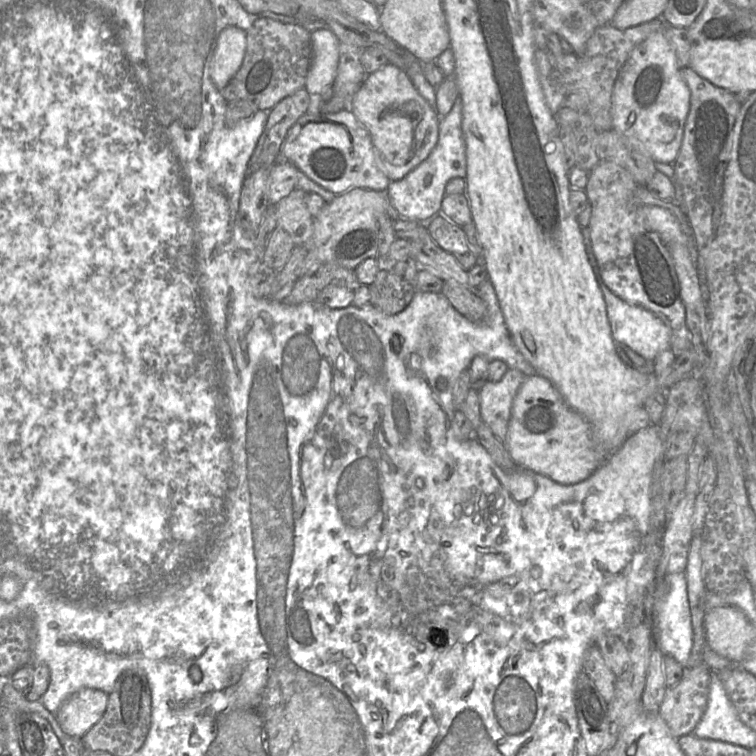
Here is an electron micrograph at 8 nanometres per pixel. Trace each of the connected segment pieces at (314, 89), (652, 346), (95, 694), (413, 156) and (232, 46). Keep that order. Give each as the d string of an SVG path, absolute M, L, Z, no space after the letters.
M321 28L310 33L312 58L305 82L309 95L321 95L326 102L337 73L340 41L334 32Z
M582 227L581 234L583 237L587 258L603 294L606 305L607 318L610 324L611 334L614 338L614 341L625 344L637 354L642 356L644 359L648 361L654 361L654 359L656 359L656 357L662 351L670 348L672 345L672 335L670 328L663 322L660 317L658 317L654 313L640 306L626 302L625 300L616 296L606 285L604 285L601 276L597 275L596 269L594 268L595 261L593 257L595 257L595 255L592 247L589 247L589 245L591 244L588 244L585 239L585 237L590 237L589 229Z
M82 688L61 705L55 717L65 734L82 738L101 719L107 702L107 693Z
M391 63L365 76L350 111L369 132L377 167L390 182L404 178L437 144L441 117L421 96L406 72Z
M227 27L218 36L210 65L210 77L220 91L228 85L240 69L246 46L246 30L239 27Z

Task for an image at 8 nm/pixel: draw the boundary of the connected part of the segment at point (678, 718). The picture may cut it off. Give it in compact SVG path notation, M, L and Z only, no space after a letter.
M700 664L696 667L685 668L679 684L666 689L659 715L666 722L674 737L693 733L707 707L710 679L711 669L705 664Z

